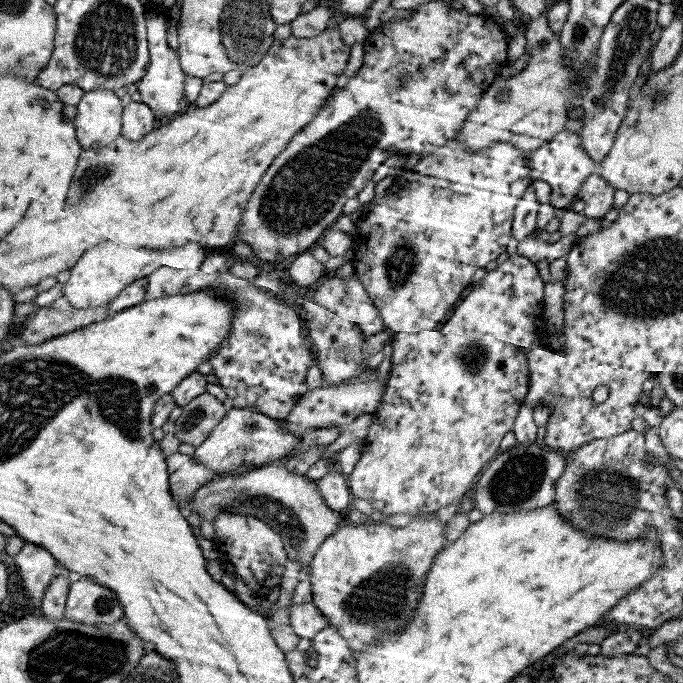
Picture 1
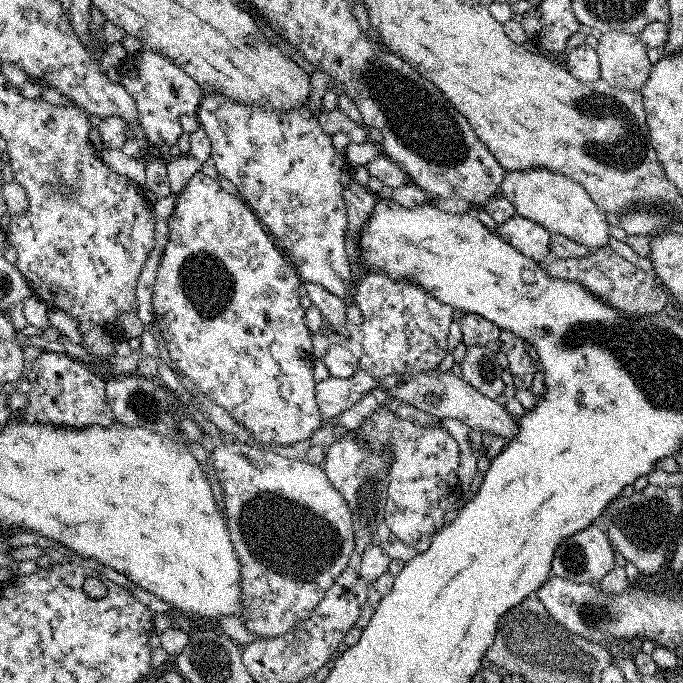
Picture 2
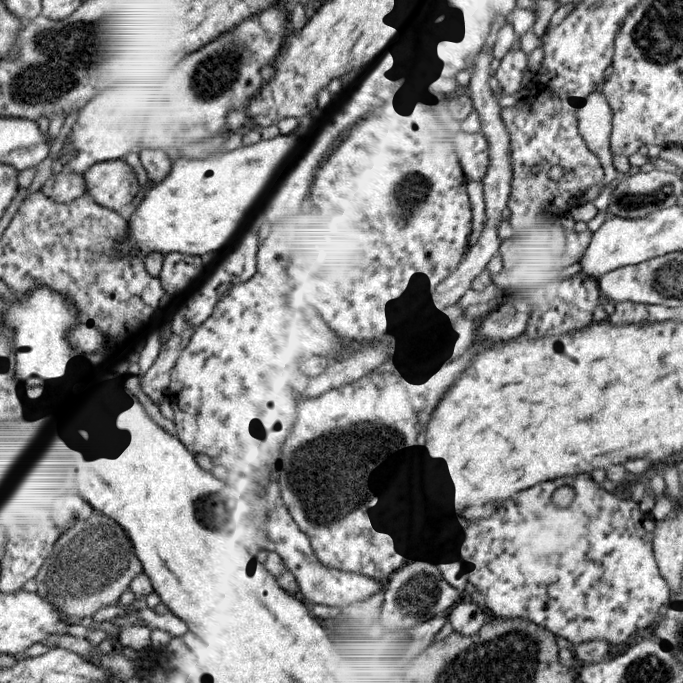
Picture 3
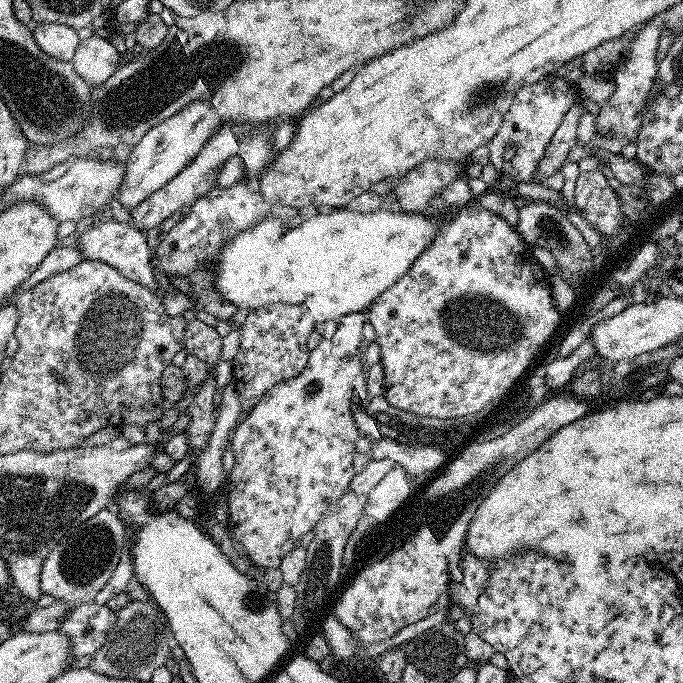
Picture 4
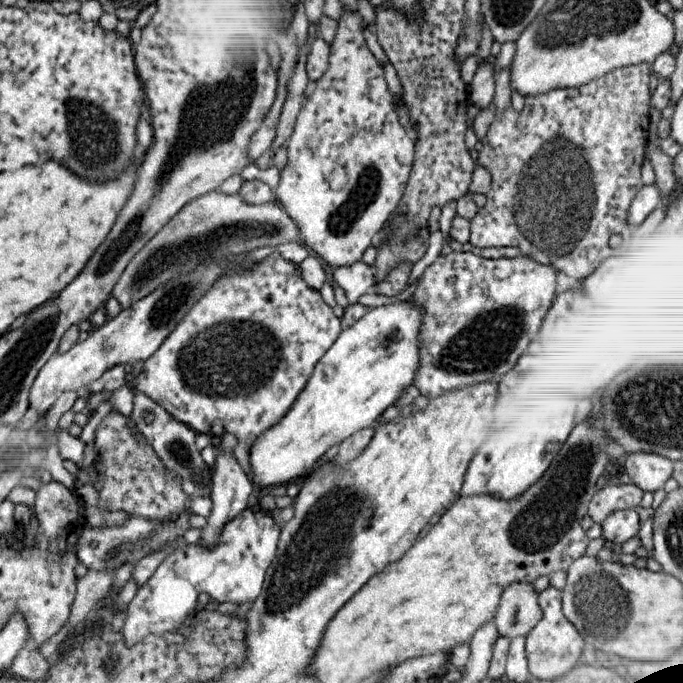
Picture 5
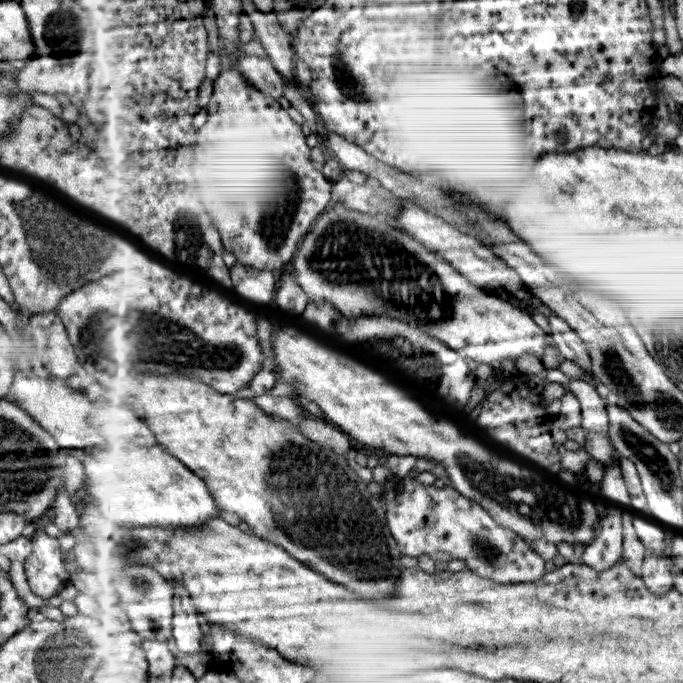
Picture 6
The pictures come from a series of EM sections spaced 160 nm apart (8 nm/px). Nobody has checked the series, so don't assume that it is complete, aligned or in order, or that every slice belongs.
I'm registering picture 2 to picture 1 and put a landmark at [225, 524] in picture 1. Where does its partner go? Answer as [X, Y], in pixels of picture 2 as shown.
[445, 465]

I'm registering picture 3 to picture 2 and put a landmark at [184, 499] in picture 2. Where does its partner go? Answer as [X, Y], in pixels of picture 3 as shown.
[450, 424]

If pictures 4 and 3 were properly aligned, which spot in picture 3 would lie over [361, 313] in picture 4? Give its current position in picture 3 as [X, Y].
[286, 196]

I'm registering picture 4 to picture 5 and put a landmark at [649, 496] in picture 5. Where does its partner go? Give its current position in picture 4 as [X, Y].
[100, 30]

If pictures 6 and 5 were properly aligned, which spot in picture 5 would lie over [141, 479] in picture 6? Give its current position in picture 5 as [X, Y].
[512, 465]

